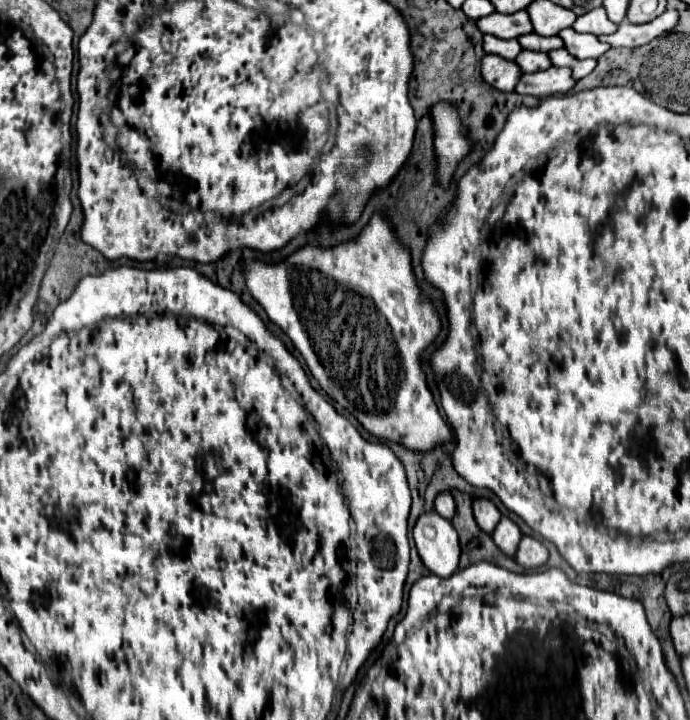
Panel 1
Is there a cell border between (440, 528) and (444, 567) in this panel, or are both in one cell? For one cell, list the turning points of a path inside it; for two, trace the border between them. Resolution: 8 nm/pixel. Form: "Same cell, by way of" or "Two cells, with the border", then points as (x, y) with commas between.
Same cell, by way of (447, 549)

